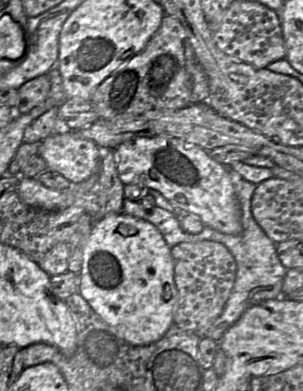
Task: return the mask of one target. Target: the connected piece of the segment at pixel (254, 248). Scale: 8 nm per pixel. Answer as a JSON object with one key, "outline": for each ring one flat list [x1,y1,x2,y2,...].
{"outline":[[228,168,228,170,241,208,242,232,238,235,230,235,205,226,200,233,191,234,191,236,199,236,202,241,208,240,223,244,236,262,236,280,229,299,222,314,212,323,203,336,203,338,210,338,217,342,247,309,265,300,281,297,282,285,287,272,277,255,277,244,265,234,252,216,251,200,257,185,246,181,233,169]]}

